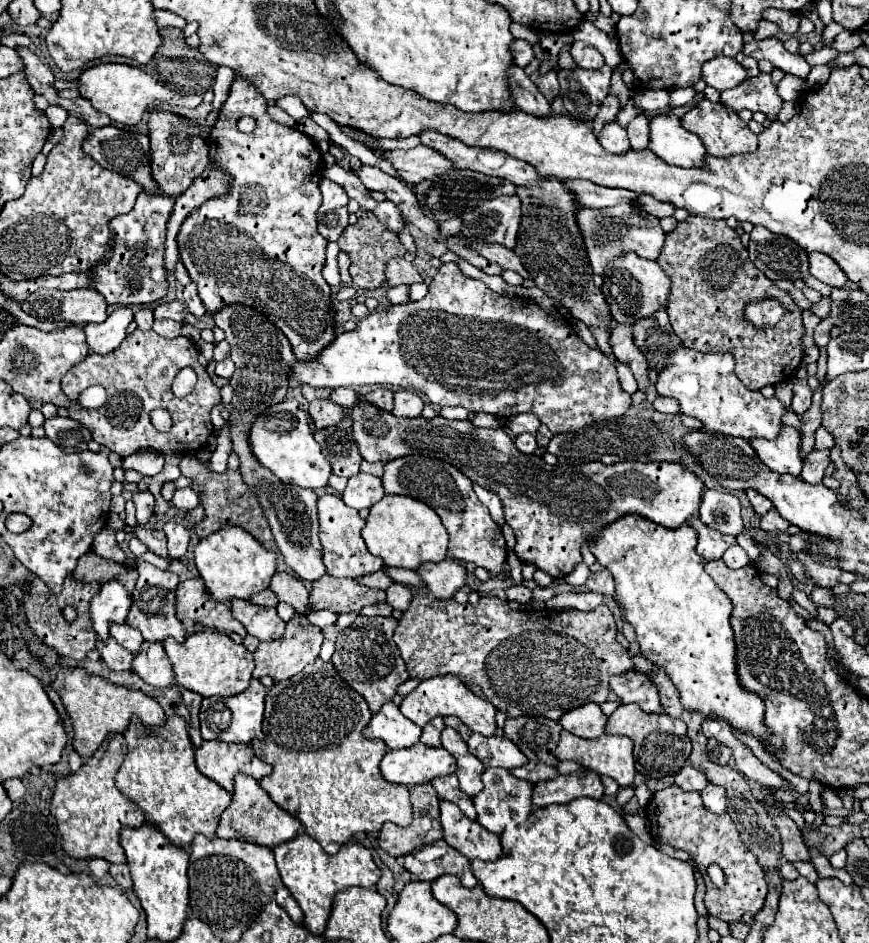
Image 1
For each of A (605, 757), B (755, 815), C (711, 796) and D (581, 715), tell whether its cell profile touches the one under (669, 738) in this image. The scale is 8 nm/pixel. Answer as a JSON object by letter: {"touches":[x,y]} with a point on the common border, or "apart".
{"A":{"touches":[632,746]},"B":{"touches":[686,732]},"C":"apart","D":{"touches":[605,724]}}

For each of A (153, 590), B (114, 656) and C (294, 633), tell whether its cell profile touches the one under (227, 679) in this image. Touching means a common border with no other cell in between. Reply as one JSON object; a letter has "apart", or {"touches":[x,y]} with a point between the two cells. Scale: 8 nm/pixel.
{"A":{"touches":[174,639]},"B":"apart","C":{"touches":[254,664]}}

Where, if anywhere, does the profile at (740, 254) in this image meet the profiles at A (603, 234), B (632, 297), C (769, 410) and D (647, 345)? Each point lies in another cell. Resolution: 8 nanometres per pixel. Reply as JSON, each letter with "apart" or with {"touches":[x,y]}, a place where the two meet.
{"A":{"touches":[662,247]},"B":{"touches":[669,281]},"C":{"touches":[730,356]},"D":{"touches":[671,327]}}

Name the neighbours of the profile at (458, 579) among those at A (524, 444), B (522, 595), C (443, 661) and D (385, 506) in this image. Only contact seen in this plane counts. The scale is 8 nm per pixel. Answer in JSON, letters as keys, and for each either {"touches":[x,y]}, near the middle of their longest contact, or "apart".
{"A":"apart","B":"apart","C":{"touches":[437,598]},"D":{"touches":[431,561]}}

